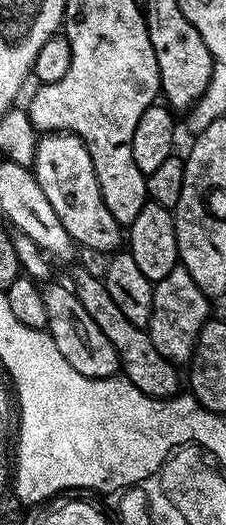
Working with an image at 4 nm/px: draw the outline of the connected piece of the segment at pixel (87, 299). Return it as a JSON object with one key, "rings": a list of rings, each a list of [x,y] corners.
{"rings":[[[83,268],[74,269],[73,281],[71,280],[72,288],[77,294],[79,303],[83,303],[83,308],[87,310],[87,315],[91,315],[91,319],[95,319],[95,327],[99,327],[99,331],[103,331],[103,335],[107,335],[107,339],[111,339],[111,347],[115,347],[121,360],[120,372],[124,377],[131,383],[135,383],[135,387],[139,387],[139,391],[152,397],[164,399],[178,396],[178,366],[172,361],[163,359],[163,355],[159,355],[159,351],[155,351],[155,343],[151,343],[145,329],[135,327],[135,323],[130,323],[123,316],[123,311],[119,311],[119,306],[111,299],[111,295],[107,295],[104,280],[88,274]]]}

